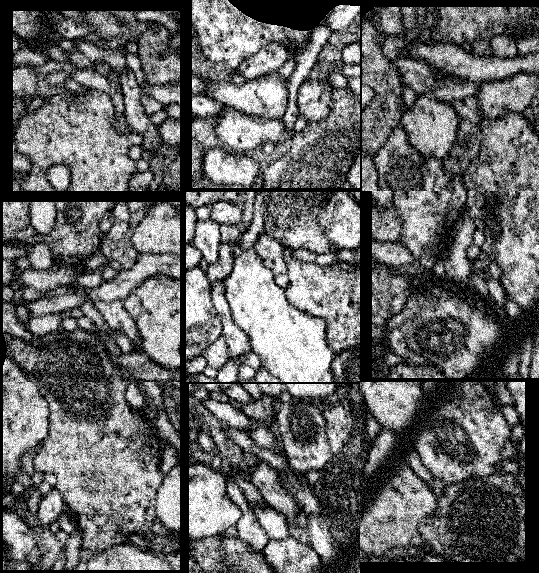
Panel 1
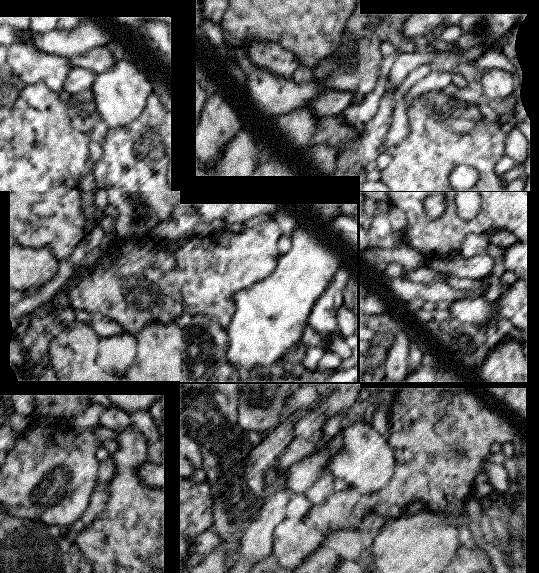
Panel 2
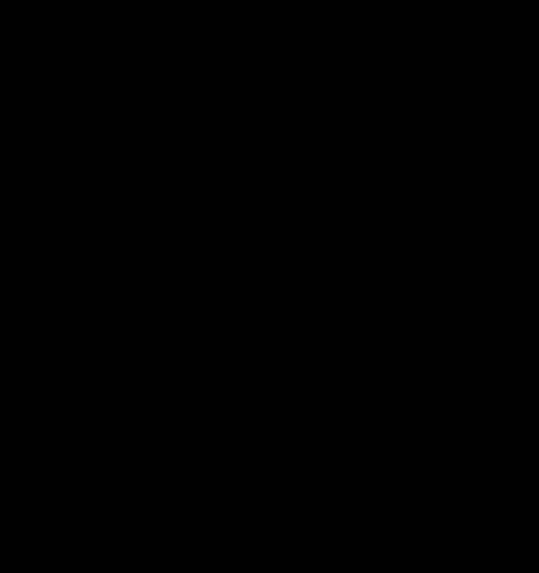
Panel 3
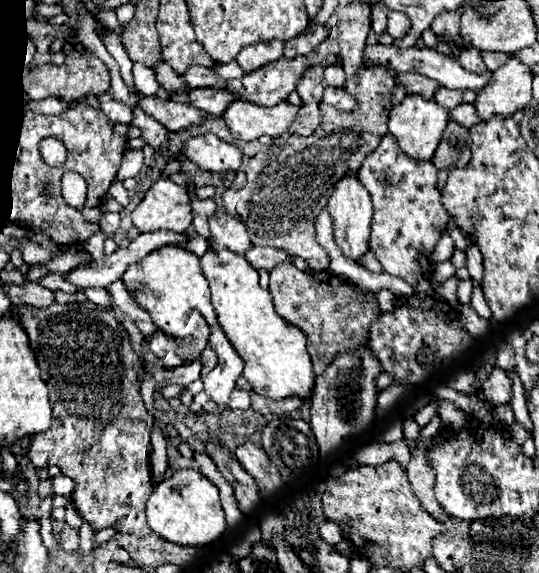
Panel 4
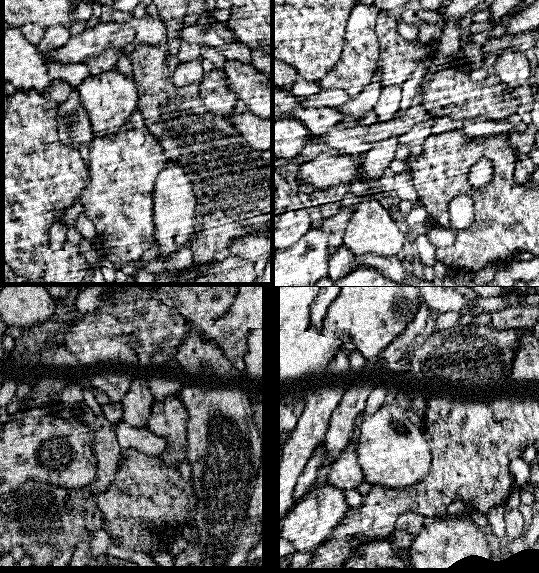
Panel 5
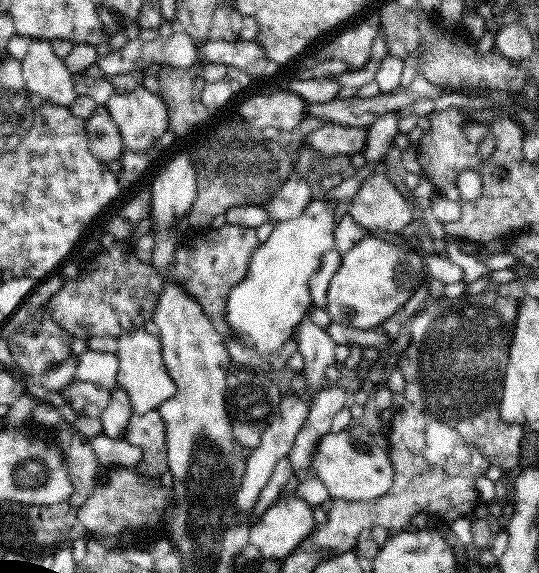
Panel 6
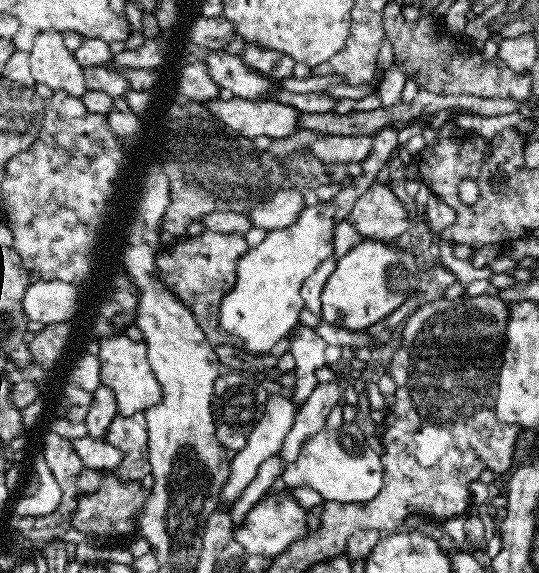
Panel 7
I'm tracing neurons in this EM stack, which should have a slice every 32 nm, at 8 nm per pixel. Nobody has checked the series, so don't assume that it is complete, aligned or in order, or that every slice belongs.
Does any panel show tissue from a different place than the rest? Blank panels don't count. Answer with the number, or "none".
none

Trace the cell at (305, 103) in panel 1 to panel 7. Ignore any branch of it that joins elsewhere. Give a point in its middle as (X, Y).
(194, 84)

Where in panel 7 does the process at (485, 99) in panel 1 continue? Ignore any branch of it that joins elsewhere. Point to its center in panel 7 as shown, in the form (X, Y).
(52, 64)

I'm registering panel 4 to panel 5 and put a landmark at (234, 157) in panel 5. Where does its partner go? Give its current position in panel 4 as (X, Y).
(289, 173)

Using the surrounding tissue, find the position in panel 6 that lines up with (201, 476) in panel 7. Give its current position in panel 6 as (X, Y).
(221, 478)

